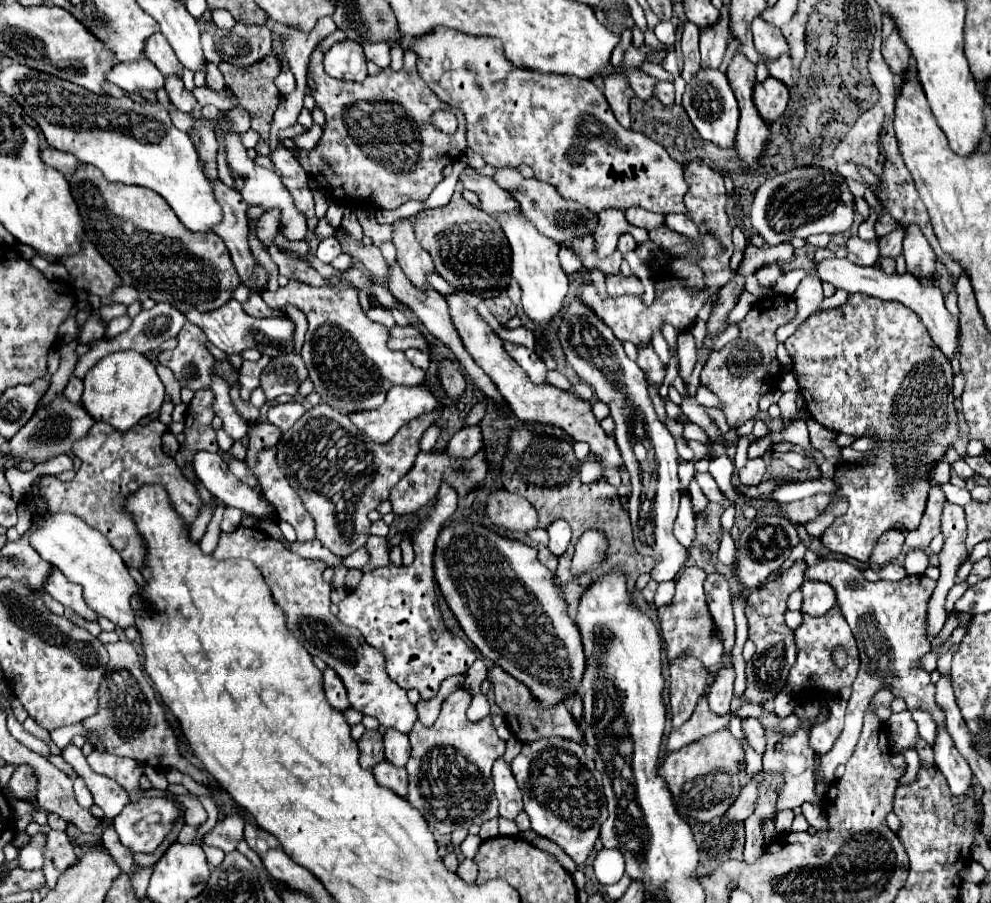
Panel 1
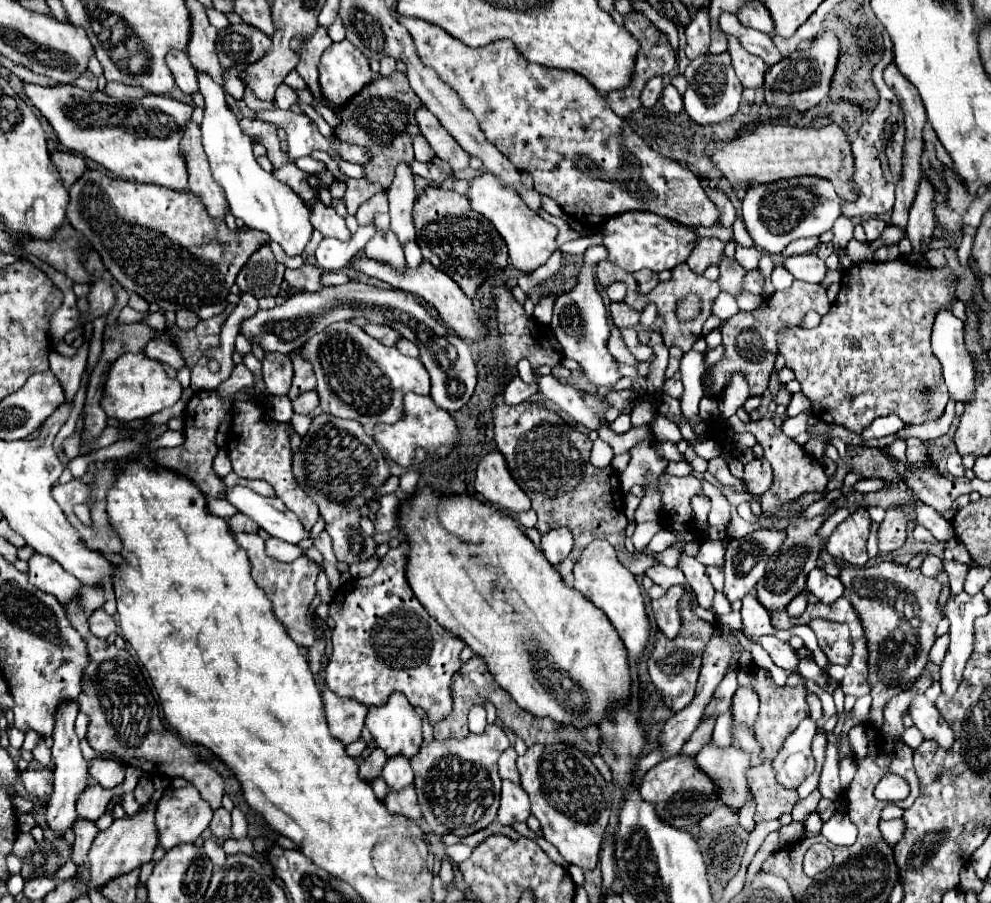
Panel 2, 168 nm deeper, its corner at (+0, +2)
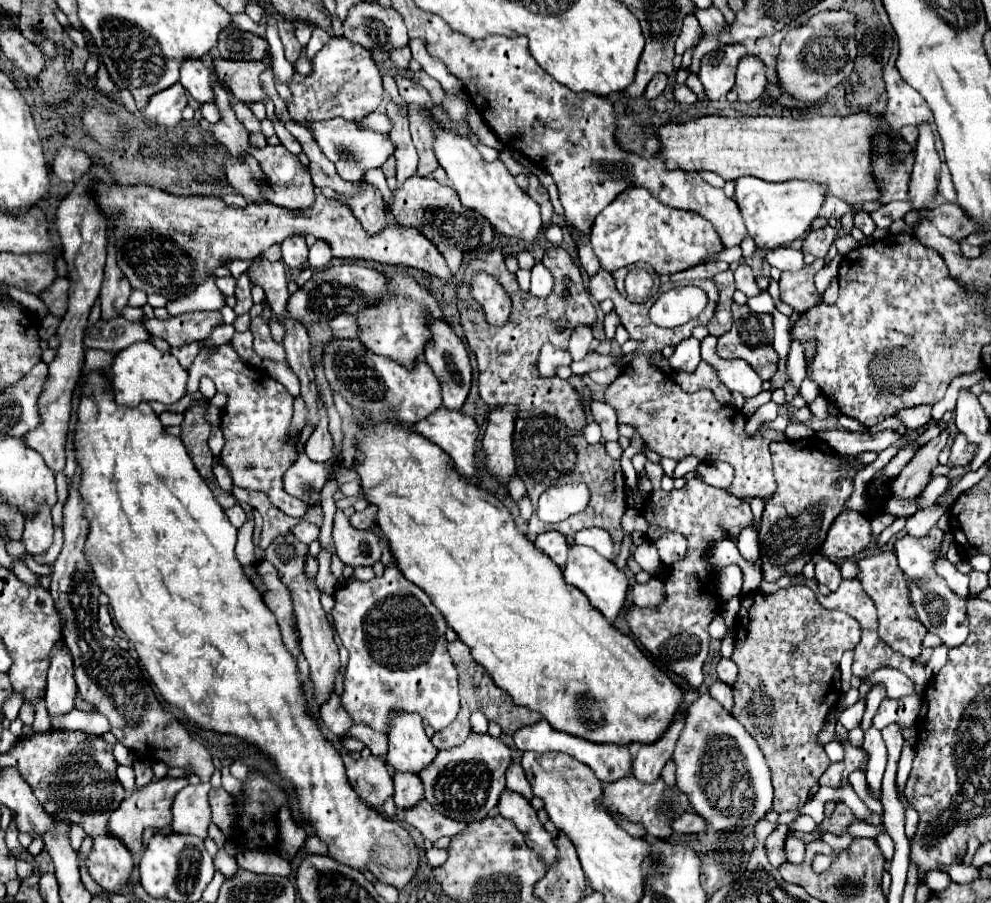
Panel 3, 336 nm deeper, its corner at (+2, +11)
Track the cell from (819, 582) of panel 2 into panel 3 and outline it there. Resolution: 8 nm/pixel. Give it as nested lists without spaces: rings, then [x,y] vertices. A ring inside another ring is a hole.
[[[819,558],[815,564],[815,578],[817,582],[825,584],[829,590],[837,590],[841,584],[841,574],[837,564],[833,564],[829,558]]]

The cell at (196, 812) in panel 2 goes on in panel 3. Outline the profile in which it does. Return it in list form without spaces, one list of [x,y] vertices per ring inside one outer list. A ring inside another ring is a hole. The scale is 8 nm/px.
[[[189,784],[177,792],[171,806],[171,828],[175,834],[193,834],[199,838],[207,836],[207,828],[211,824],[211,806],[207,800],[209,790],[209,784]]]

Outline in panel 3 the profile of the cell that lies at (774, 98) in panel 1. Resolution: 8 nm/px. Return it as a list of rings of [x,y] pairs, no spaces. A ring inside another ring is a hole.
[[[845,10],[819,12],[805,24],[791,28],[781,42],[781,52],[777,56],[777,86],[795,100],[817,102],[825,98],[835,84],[853,72],[853,60],[857,56],[853,30],[855,16]]]

